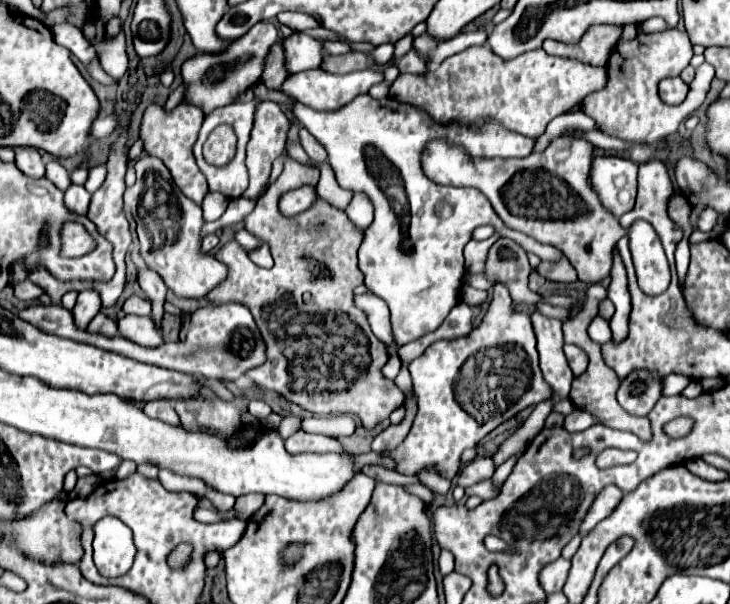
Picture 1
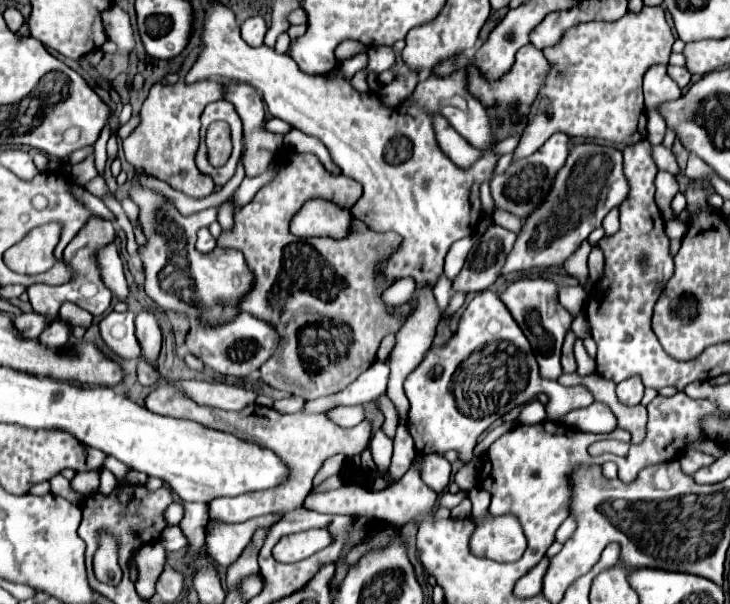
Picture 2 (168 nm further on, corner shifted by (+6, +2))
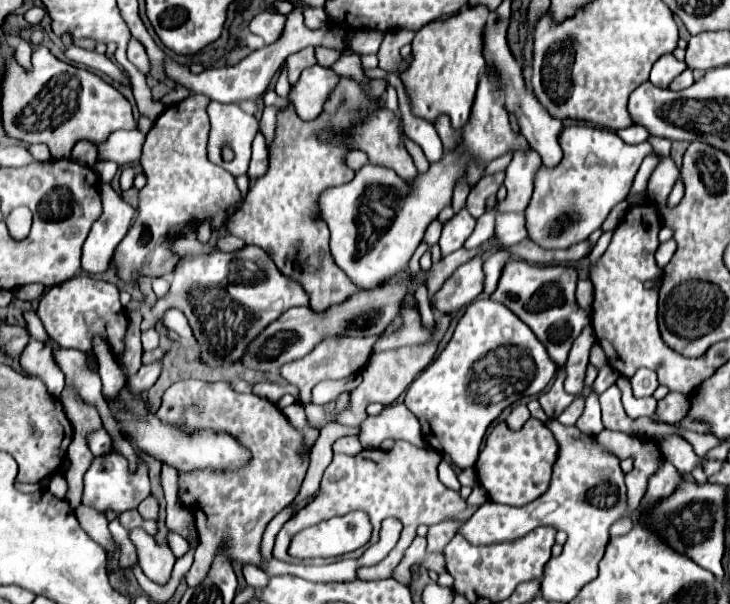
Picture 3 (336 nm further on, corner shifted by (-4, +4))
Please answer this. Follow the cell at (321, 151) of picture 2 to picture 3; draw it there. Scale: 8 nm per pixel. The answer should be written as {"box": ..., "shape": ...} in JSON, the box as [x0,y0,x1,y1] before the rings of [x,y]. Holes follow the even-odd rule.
{"box":[345,150,367,170],"shape":[[[351,150],[345,154],[345,164],[353,170],[359,170],[367,162],[367,156],[361,150]]]}

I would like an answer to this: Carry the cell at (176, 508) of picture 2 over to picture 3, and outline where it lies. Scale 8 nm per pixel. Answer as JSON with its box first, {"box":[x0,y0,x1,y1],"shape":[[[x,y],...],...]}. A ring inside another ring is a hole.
{"box":[139,496,159,520],"shape":[[[149,496],[149,498],[145,498],[141,504],[139,504],[139,514],[145,518],[145,520],[157,520],[159,518],[159,502],[153,498],[153,496]]]}

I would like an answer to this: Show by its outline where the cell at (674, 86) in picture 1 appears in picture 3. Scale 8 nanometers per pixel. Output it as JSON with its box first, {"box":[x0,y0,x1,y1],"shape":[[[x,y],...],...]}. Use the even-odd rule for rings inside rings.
{"box":[649,54,687,88],"shape":[[[665,54],[665,56],[661,56],[661,58],[655,62],[649,80],[651,80],[653,86],[657,86],[657,88],[669,88],[669,84],[671,84],[685,68],[687,68],[685,62],[679,62],[673,54]]]}

